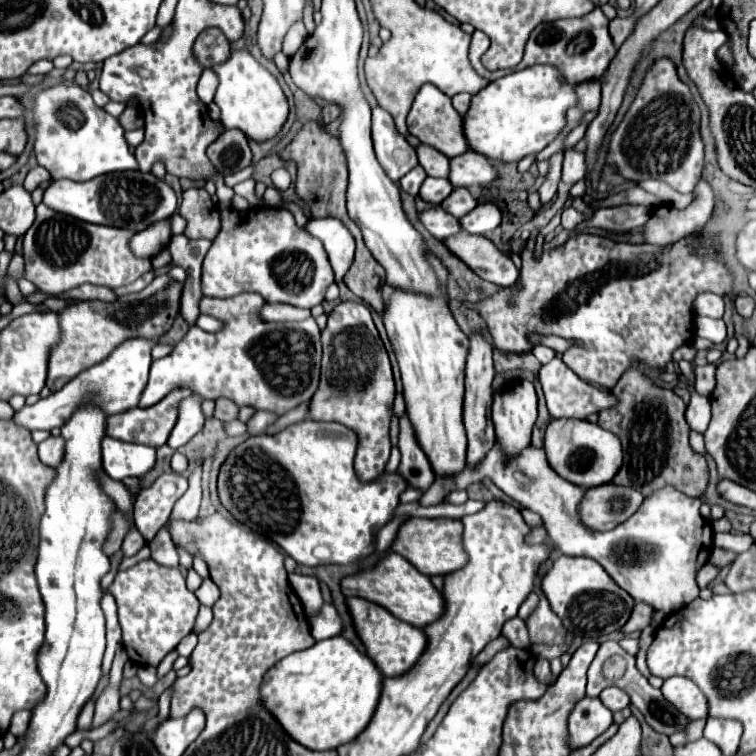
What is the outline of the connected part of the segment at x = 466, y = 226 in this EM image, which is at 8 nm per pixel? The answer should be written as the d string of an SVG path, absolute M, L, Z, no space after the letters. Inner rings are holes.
M482 203L460 219L464 231L474 235L486 235L500 225L500 209L494 203Z

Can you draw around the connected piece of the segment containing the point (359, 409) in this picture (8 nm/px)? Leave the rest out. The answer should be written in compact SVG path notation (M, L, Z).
M342 301L328 315L328 325L322 331L322 375L320 385L310 399L308 413L314 421L338 421L350 427L358 437L358 449L354 457L354 471L360 481L374 481L384 473L384 467L390 457L390 419L392 419L392 403L394 403L394 379L388 353L380 335L376 335L376 325L372 321L369 307L363 302Z

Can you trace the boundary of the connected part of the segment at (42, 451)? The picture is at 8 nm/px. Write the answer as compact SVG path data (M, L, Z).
M48 437L38 445L38 455L40 461L48 467L58 467L62 457L64 457L64 439L62 437Z

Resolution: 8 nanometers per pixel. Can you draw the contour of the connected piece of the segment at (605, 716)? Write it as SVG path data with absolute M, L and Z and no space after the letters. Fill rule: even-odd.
M582 697L568 719L568 745L580 749L590 745L612 725L612 711L598 697Z

